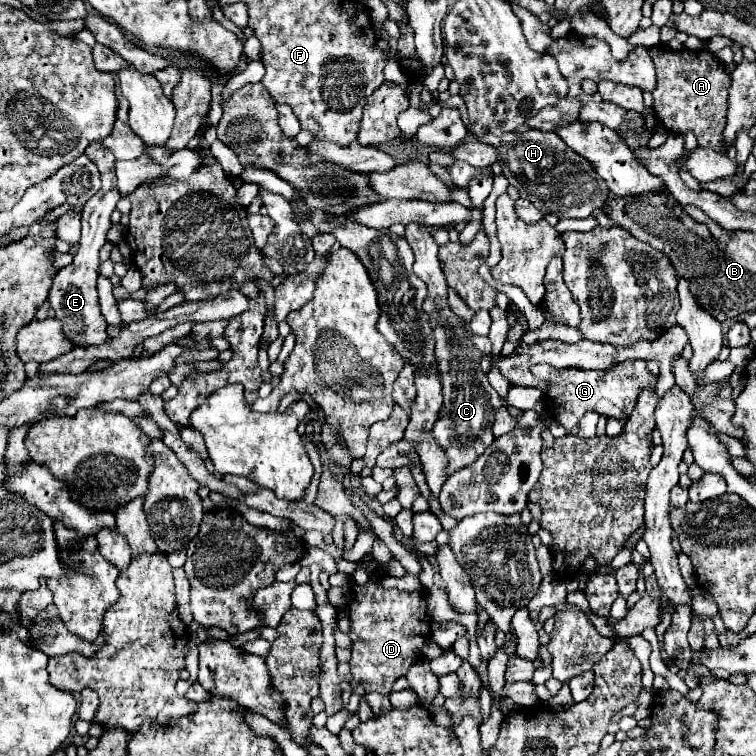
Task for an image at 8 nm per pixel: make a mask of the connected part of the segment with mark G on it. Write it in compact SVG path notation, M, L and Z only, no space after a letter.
M633 360L627 364L617 364L617 368L611 368L607 372L597 370L577 370L577 368L559 369L561 378L559 384L551 384L547 392L549 400L549 412L557 422L561 422L569 434L577 432L577 422L585 412L597 412L607 418L629 418L633 412L641 388L653 388L655 376L647 370L643 360Z

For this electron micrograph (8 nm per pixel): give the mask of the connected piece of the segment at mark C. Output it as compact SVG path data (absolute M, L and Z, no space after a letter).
M418 223L408 224L405 226L405 238L411 244L415 254L413 270L429 288L429 294L423 302L423 310L433 320L433 334L437 340L435 356L439 362L441 384L443 384L443 408L441 408L437 426L433 428L433 436L441 440L441 448L445 448L445 456L449 456L449 474L453 474L473 464L485 452L485 448L493 444L495 438L491 432L491 424L493 424L491 420L493 420L493 412L497 412L503 400L499 398L499 394L493 390L487 376L483 374L479 366L481 356L477 356L477 350L473 348L473 344L465 340L465 332L457 328L457 316L453 316L453 312L449 312L449 306L445 304L445 294L449 286L445 284L441 262L437 258L439 246L429 234L429 228Z

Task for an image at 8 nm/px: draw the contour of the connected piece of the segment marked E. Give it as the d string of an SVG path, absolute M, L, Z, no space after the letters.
M91 144L85 154L97 164L99 172L101 172L101 182L103 188L101 192L89 200L89 204L85 204L83 208L83 216L81 216L81 240L79 240L79 250L75 254L73 264L61 268L53 280L53 288L49 294L49 304L55 310L55 318L63 324L63 332L65 336L69 336L69 340L73 340L75 346L93 346L93 344L105 344L105 340L109 340L107 336L107 322L101 316L99 310L99 302L97 302L97 290L95 290L95 282L97 282L97 270L99 270L99 250L101 246L107 242L107 232L111 228L111 212L115 210L115 204L119 202L119 188L113 176L113 168L115 168L115 156L113 152L109 152L105 146L101 144Z

